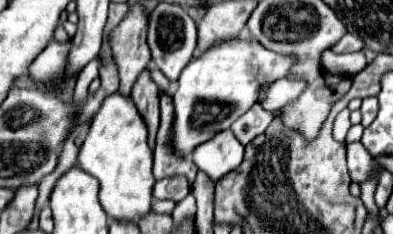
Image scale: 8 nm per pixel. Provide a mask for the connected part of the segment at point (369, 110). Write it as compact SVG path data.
M367 97L367 99L363 99L363 105L361 105L361 113L363 113L363 127L367 127L367 125L371 125L373 123L373 119L377 117L377 97Z

